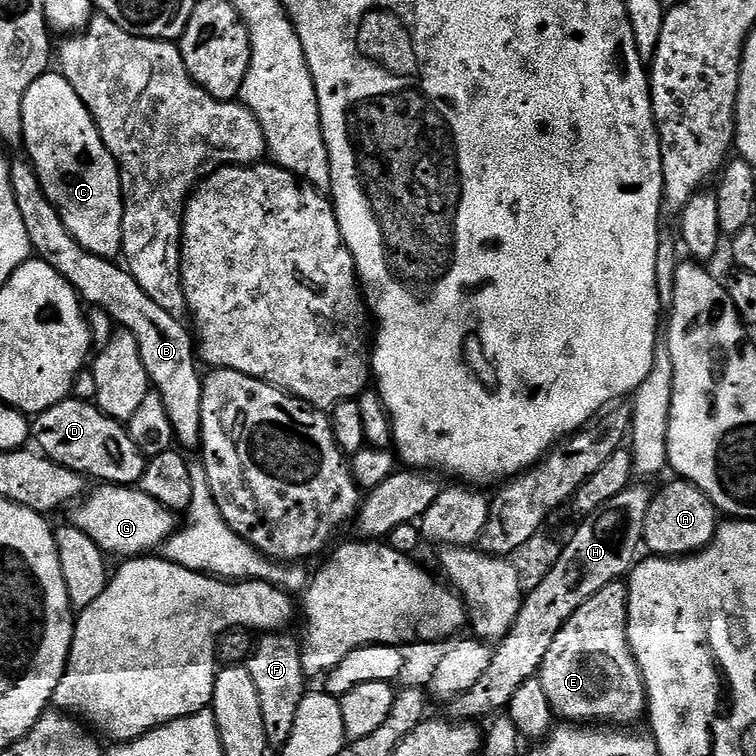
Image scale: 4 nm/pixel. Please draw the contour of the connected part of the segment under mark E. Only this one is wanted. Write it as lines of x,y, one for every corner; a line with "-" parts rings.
615,580
610,582
610,586
602,586
602,590
598,590
590,602
582,602
582,606
574,610
562,630
558,630
554,642
550,642
550,650
546,650
538,679
550,698
553,713
559,719
560,716
564,719
561,721
607,722
612,726
628,726
624,724
645,719
648,693
638,662
628,644
628,586
624,580

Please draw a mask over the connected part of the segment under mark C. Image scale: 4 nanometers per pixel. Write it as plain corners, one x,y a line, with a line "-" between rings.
59,71
45,72
38,78
38,82
34,82
34,86
30,86
30,90
26,90
26,102
22,106
22,122
27,159
42,182
46,198
50,198
62,222
66,222
66,230
70,230
72,237
91,256
119,257
124,246
122,230
124,191
120,181
120,167
102,142
98,126
86,110
82,98
74,94
74,86
70,86
70,82
66,82
66,78
61,76

